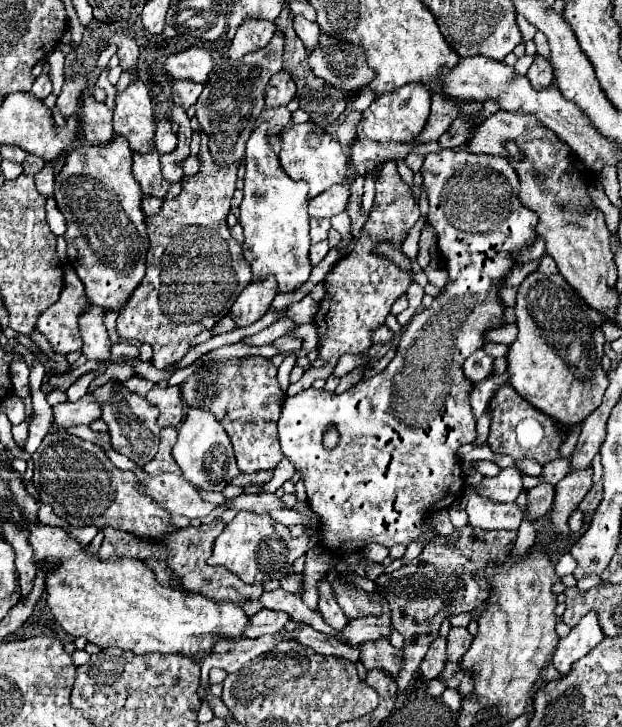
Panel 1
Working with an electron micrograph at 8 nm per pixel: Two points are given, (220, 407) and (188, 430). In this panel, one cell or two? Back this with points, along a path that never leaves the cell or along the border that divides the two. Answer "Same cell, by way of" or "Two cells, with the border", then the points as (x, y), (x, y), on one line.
Two cells, with the border (185, 407), (205, 408), (213, 413), (223, 424), (227, 435), (230, 437), (240, 472)

